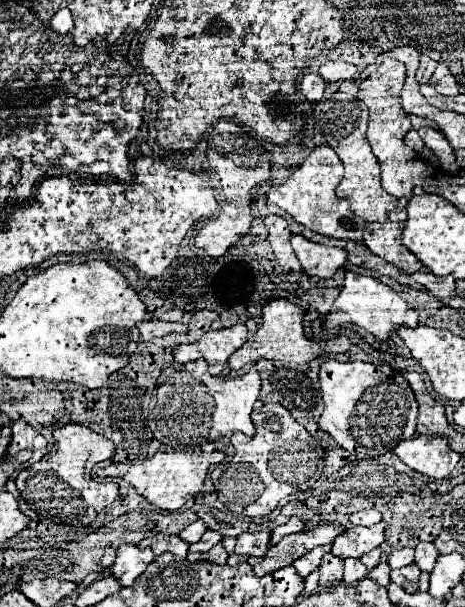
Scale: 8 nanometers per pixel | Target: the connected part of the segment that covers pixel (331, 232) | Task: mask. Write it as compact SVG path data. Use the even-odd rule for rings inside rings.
M316 147L302 163L302 167L296 169L294 175L284 185L272 187L268 191L268 199L278 207L282 207L286 213L290 213L298 223L302 223L310 231L316 231L320 235L334 237L334 239L364 243L362 231L366 221L360 221L360 217L356 217L350 211L350 205L336 197L336 185L342 181L342 175L344 175L344 169L338 155L330 147Z

